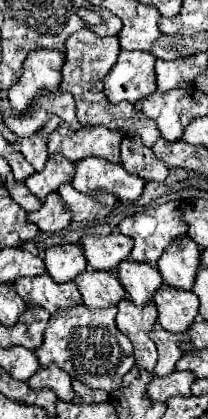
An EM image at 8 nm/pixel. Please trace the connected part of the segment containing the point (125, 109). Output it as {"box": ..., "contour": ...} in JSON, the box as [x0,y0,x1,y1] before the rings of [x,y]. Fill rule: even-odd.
{"box":[60,28,160,146],"contour":[[[82,28],[78,32],[74,32],[72,36],[68,36],[66,40],[66,62],[62,68],[62,82],[60,82],[60,90],[62,92],[70,92],[76,100],[78,106],[78,120],[82,126],[106,126],[106,128],[116,128],[122,132],[122,136],[126,138],[142,138],[146,146],[154,146],[154,142],[160,138],[160,130],[156,126],[154,120],[150,120],[148,116],[144,116],[144,112],[140,112],[140,108],[136,104],[130,102],[120,102],[120,104],[110,104],[110,100],[104,94],[102,88],[102,80],[106,76],[106,72],[114,66],[116,58],[120,54],[120,44],[118,44],[118,36],[96,36],[92,30]]]}

